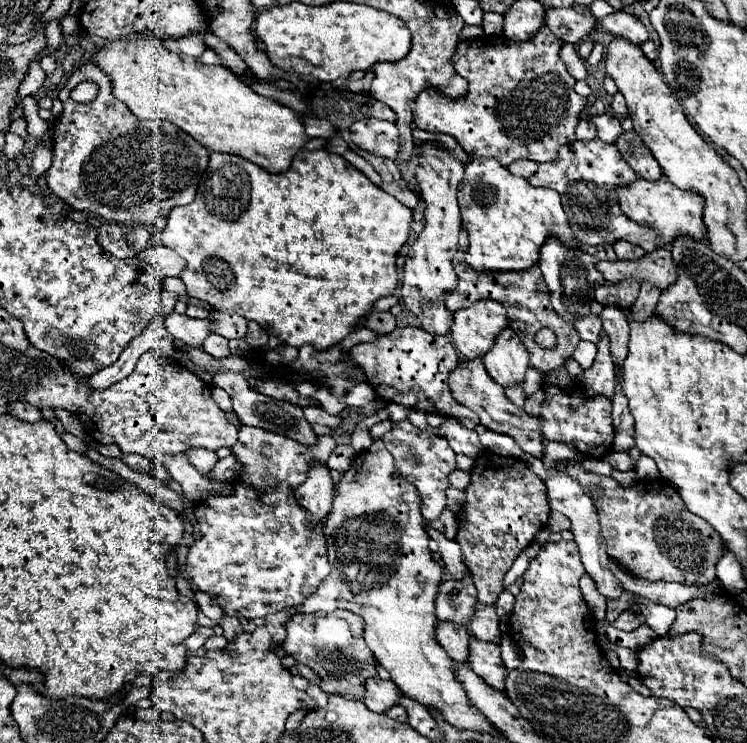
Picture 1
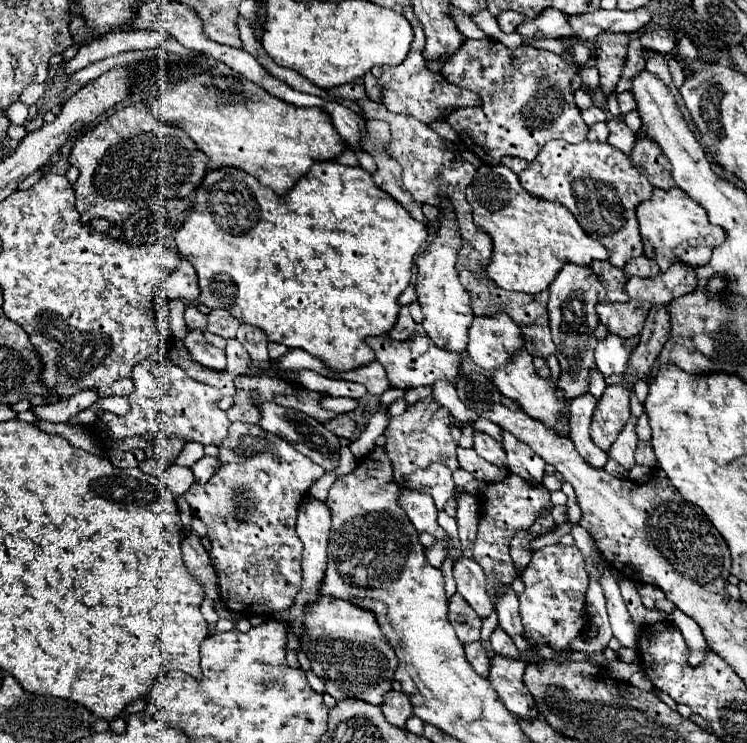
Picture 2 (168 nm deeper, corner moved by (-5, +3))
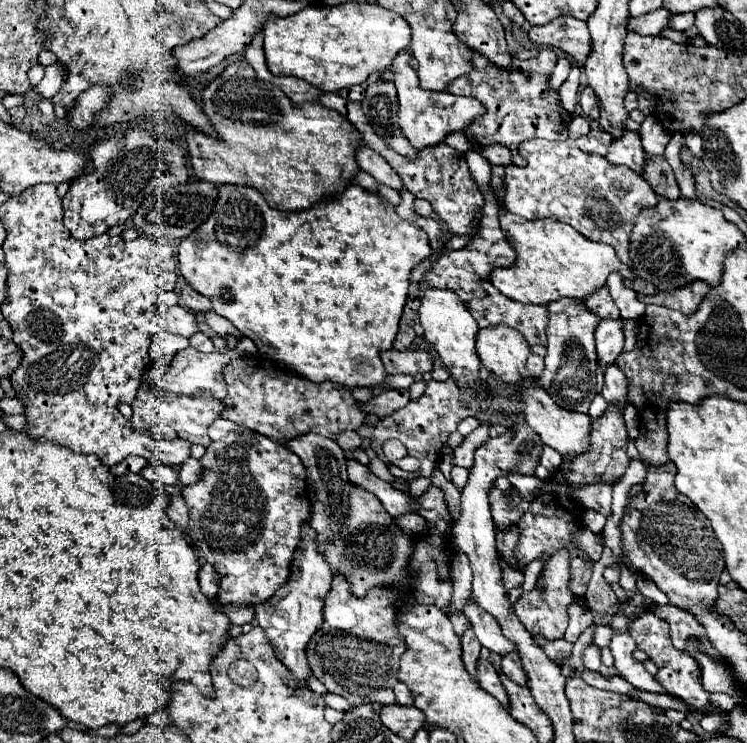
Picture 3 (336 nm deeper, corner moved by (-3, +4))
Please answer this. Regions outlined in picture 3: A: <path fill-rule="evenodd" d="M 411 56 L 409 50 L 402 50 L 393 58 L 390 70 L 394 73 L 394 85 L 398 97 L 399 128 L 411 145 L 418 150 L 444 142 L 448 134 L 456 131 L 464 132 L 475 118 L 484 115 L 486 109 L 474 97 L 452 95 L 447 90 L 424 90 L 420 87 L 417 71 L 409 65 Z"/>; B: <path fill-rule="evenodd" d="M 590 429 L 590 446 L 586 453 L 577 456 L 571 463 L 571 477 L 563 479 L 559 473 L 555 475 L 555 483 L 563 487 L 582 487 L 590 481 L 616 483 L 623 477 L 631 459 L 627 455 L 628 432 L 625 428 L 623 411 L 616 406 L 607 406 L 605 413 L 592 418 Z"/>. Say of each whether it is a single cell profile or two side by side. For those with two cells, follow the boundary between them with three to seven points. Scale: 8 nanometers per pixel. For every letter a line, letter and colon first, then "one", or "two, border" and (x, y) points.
A: one
B: one

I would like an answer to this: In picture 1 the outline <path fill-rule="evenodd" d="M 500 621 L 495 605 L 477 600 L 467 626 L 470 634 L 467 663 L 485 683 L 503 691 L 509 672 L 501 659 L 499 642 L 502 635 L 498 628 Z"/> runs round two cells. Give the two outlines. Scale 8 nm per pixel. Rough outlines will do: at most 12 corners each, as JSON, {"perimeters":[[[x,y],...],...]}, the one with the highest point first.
{"perimeters":[[[477,600],[467,630],[474,638],[499,643],[495,605]],[[470,634],[467,663],[504,690],[509,672],[499,643]]]}

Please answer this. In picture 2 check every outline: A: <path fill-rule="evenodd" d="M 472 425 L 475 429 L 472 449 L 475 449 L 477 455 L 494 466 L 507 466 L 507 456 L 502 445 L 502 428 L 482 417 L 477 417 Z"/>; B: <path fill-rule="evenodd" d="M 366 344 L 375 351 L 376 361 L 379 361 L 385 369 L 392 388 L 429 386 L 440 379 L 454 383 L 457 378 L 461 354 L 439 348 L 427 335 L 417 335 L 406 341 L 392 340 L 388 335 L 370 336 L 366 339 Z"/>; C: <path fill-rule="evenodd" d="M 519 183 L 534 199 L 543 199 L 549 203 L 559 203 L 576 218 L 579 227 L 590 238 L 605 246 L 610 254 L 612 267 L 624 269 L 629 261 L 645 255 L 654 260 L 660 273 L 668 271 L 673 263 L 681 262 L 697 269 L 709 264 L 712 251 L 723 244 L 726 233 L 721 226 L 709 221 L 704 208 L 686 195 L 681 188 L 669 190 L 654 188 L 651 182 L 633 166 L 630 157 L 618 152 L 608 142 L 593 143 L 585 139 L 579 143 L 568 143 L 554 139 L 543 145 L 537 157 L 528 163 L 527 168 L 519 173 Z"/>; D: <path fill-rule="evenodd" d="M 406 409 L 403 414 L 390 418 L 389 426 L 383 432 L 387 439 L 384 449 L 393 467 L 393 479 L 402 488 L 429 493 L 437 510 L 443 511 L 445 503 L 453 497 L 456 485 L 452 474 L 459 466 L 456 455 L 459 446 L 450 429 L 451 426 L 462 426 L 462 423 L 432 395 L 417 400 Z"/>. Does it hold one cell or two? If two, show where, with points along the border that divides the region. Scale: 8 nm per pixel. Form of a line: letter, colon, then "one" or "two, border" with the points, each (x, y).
A: two, border (475, 431), (483, 431), (501, 443)
B: one
C: two, border (654, 188), (649, 199), (642, 201), (635, 208), (637, 229), (643, 244), (644, 254)
D: one

